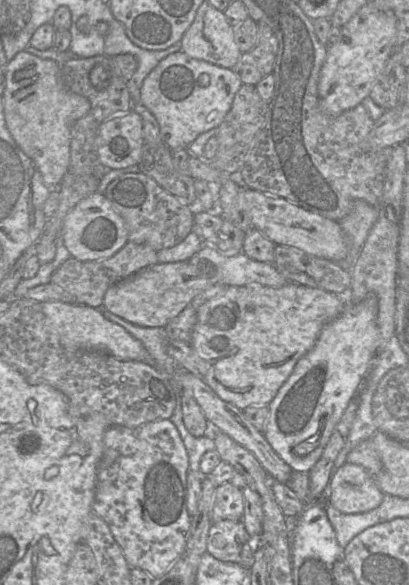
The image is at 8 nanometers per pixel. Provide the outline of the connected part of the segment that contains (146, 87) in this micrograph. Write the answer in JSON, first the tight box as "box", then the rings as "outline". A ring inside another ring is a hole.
{"box":[140,51,242,151],"outline":[[[179,51],[161,60],[147,75],[140,87],[140,102],[156,118],[163,143],[176,151],[187,149],[200,134],[216,129],[242,85],[233,69],[191,58]]]}

